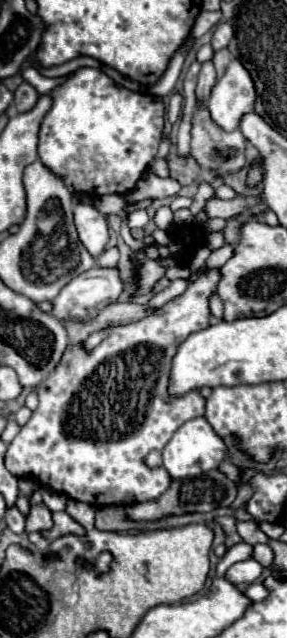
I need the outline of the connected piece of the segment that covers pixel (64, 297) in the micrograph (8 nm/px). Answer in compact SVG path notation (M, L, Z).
M91 268L73 278L51 302L51 314L59 320L93 320L101 308L113 304L121 294L123 284L117 270Z

